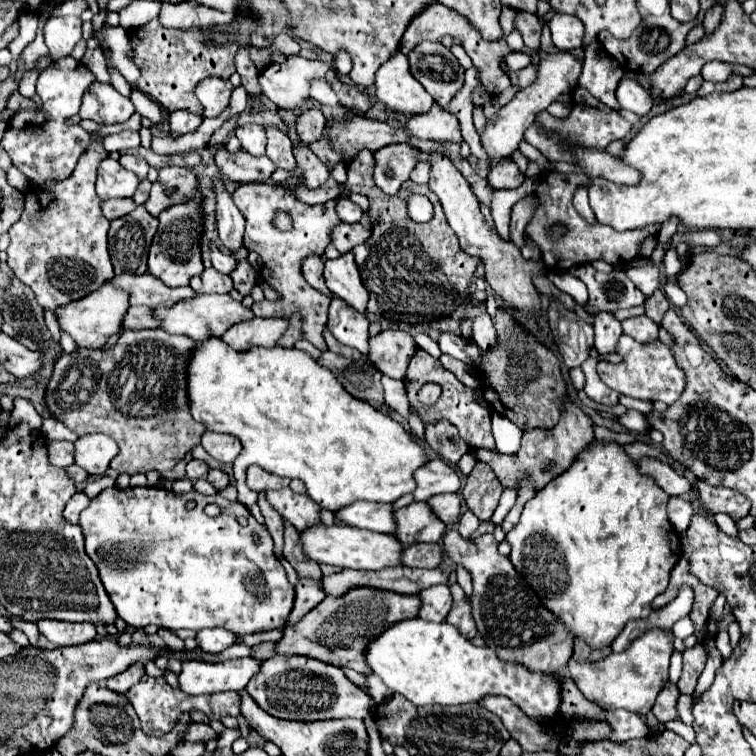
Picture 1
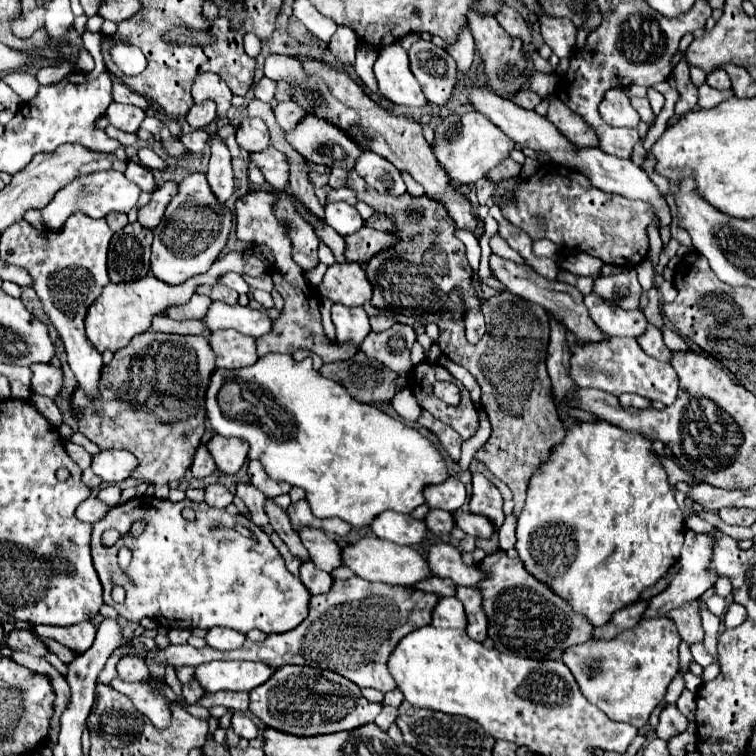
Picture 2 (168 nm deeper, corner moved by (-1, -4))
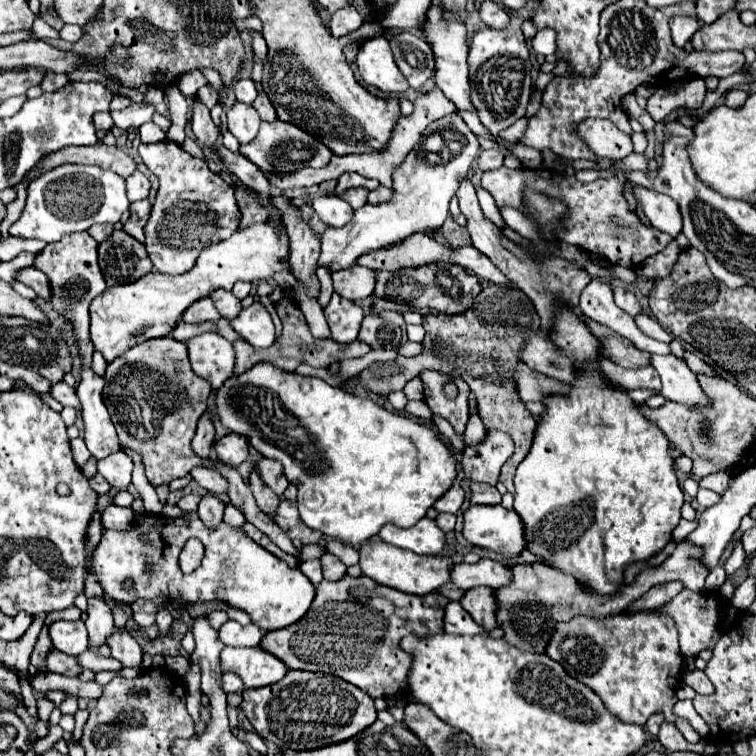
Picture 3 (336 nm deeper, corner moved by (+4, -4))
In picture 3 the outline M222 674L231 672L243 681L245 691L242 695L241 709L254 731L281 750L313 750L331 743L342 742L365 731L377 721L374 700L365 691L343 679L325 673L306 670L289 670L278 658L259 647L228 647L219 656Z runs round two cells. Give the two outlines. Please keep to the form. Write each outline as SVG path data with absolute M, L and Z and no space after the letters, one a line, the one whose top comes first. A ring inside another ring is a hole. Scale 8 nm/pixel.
M228 647L224 649L219 656L220 668L222 674L231 672L238 675L238 678L243 681L245 688L258 688L270 686L277 683L289 671L288 667L284 666L278 658L259 647Z
M289 670L277 683L245 688L241 709L254 731L281 750L313 750L342 742L377 721L374 700L365 691L325 673Z

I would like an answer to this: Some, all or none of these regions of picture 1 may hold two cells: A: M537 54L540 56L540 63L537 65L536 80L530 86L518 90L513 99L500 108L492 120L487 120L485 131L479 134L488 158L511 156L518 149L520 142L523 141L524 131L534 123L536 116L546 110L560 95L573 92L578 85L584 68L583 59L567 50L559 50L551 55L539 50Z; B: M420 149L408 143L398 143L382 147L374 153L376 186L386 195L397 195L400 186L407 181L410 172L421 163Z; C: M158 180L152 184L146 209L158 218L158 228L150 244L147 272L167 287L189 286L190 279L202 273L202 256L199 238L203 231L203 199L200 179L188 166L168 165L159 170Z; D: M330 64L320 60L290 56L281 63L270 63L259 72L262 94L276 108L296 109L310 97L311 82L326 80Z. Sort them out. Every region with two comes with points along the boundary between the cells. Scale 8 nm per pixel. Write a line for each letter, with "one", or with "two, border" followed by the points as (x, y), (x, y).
A: one
B: one
C: two, border (200, 199), (198, 197), (190, 197), (177, 202), (167, 207), (158, 217)
D: one

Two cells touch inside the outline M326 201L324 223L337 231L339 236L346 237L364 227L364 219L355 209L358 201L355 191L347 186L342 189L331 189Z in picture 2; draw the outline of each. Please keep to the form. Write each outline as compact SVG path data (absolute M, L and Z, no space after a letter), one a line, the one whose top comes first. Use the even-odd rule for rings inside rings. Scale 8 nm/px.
M345 186L342 187L342 189L331 189L326 201L345 201L345 203L348 203L348 205L355 206L358 199L355 191Z
M329 201L324 206L324 223L337 231L339 236L351 235L364 227L364 219L355 208L345 201Z

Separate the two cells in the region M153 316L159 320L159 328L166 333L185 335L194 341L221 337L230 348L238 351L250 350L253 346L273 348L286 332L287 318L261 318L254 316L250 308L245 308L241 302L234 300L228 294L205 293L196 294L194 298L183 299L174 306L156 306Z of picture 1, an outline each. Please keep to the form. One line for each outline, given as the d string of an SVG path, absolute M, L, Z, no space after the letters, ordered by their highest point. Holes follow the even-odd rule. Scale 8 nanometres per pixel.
M219 293L196 294L194 298L174 303L174 306L156 306L152 310L154 318L159 320L160 329L166 333L185 335L197 342L211 336L221 337L232 325L254 317L254 312L250 308L245 308L241 302L228 294Z
M254 316L232 325L222 336L223 342L238 351L250 350L253 346L273 348L286 332L287 318L261 318Z

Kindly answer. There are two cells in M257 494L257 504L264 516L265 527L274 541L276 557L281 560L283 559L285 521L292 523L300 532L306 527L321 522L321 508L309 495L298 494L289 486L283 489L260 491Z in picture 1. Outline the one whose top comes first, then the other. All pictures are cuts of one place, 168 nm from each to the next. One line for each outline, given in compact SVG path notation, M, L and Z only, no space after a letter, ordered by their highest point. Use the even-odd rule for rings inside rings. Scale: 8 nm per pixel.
M290 487L263 492L267 503L289 521L298 532L321 522L320 507L307 494L298 494Z
M262 491L257 494L257 504L262 516L264 516L265 527L274 541L276 557L281 560L283 559L285 518L282 518L282 515L279 515L278 511L275 511L274 507L267 503Z

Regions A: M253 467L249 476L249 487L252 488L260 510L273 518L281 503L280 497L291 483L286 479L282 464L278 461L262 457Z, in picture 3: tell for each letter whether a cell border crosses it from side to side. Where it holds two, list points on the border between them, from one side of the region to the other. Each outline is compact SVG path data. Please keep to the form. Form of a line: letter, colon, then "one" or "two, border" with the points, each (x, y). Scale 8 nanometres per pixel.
A: two, border (255, 469), (261, 480), (280, 496)

